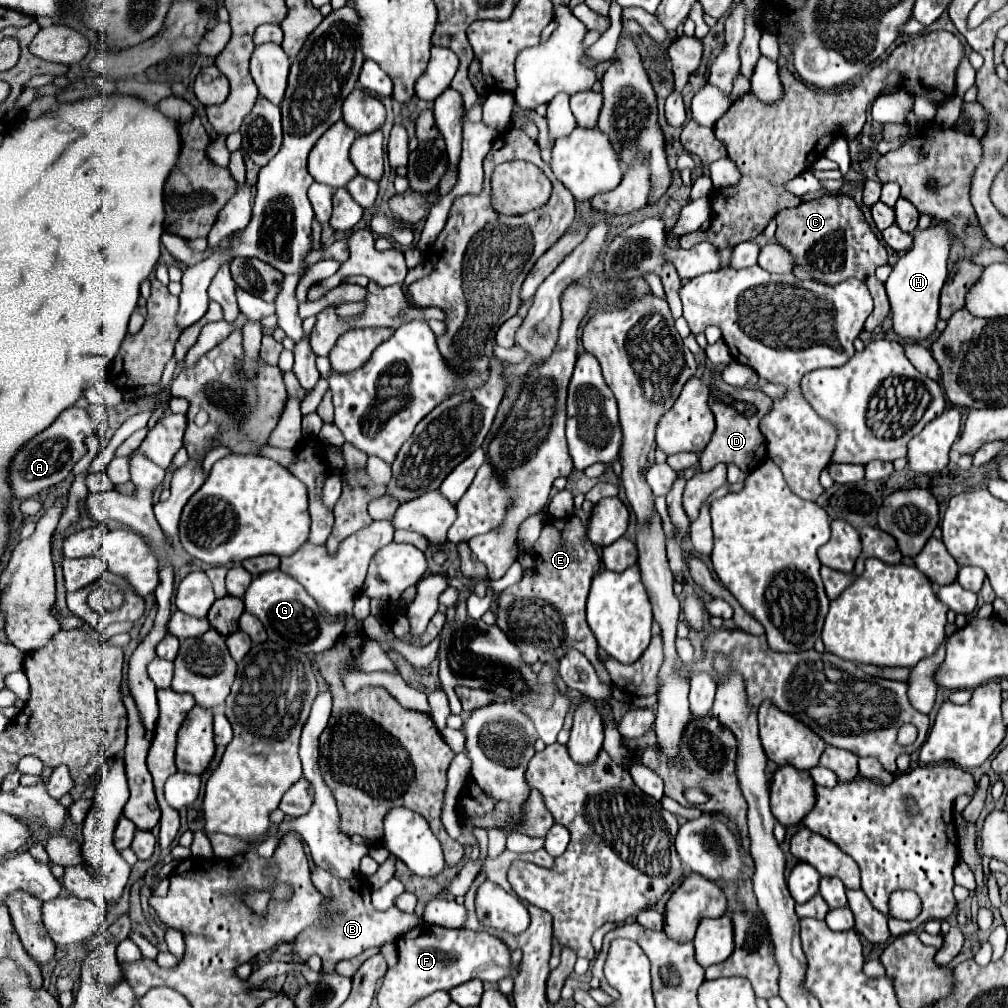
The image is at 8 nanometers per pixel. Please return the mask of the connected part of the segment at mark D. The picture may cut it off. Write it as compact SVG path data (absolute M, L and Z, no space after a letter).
M719 372L713 374L709 388L711 388L709 408L715 416L717 428L715 428L711 442L705 446L705 450L699 456L701 472L711 470L719 462L723 462L723 464L733 462L745 474L749 474L749 472L753 472L753 468L757 468L767 458L767 444L765 444L765 436L759 430L759 424L761 424L763 416L767 416L767 412L771 412L773 400L759 388L755 388L755 390L753 388L735 388L735 386L723 382Z

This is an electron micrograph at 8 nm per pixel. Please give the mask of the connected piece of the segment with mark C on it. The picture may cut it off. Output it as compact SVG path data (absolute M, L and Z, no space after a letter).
M823 196L799 204L797 208L781 210L777 216L775 240L795 256L793 274L801 280L817 280L823 284L839 284L847 278L857 278L867 284L875 300L875 310L869 314L865 330L871 332L889 314L889 300L885 286L875 278L875 268L887 264L887 250L871 232L863 212L851 196Z

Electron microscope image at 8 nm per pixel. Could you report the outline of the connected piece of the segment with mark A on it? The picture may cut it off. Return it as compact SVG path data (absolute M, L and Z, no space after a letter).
M71 406L65 412L61 412L59 418L47 430L43 430L39 436L35 436L31 442L27 442L21 448L21 452L13 458L13 462L11 462L13 496L17 500L33 498L39 492L43 492L45 488L51 488L51 486L59 484L61 480L65 480L71 474L75 462L87 454L85 438L95 432L99 432L99 422L95 422L87 414L85 408Z

